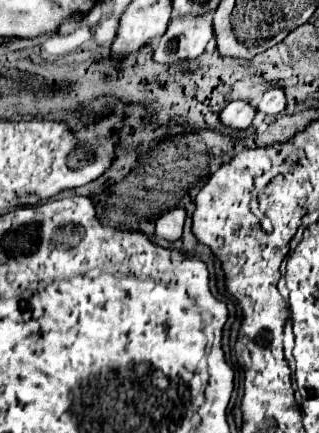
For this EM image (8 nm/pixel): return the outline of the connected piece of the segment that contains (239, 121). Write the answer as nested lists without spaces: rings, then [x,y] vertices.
[[[235,100],[235,102],[229,102],[225,106],[225,110],[221,112],[221,122],[229,128],[233,128],[235,132],[241,132],[241,130],[247,130],[251,126],[255,118],[255,108],[249,104],[249,102],[243,102],[243,100]]]

